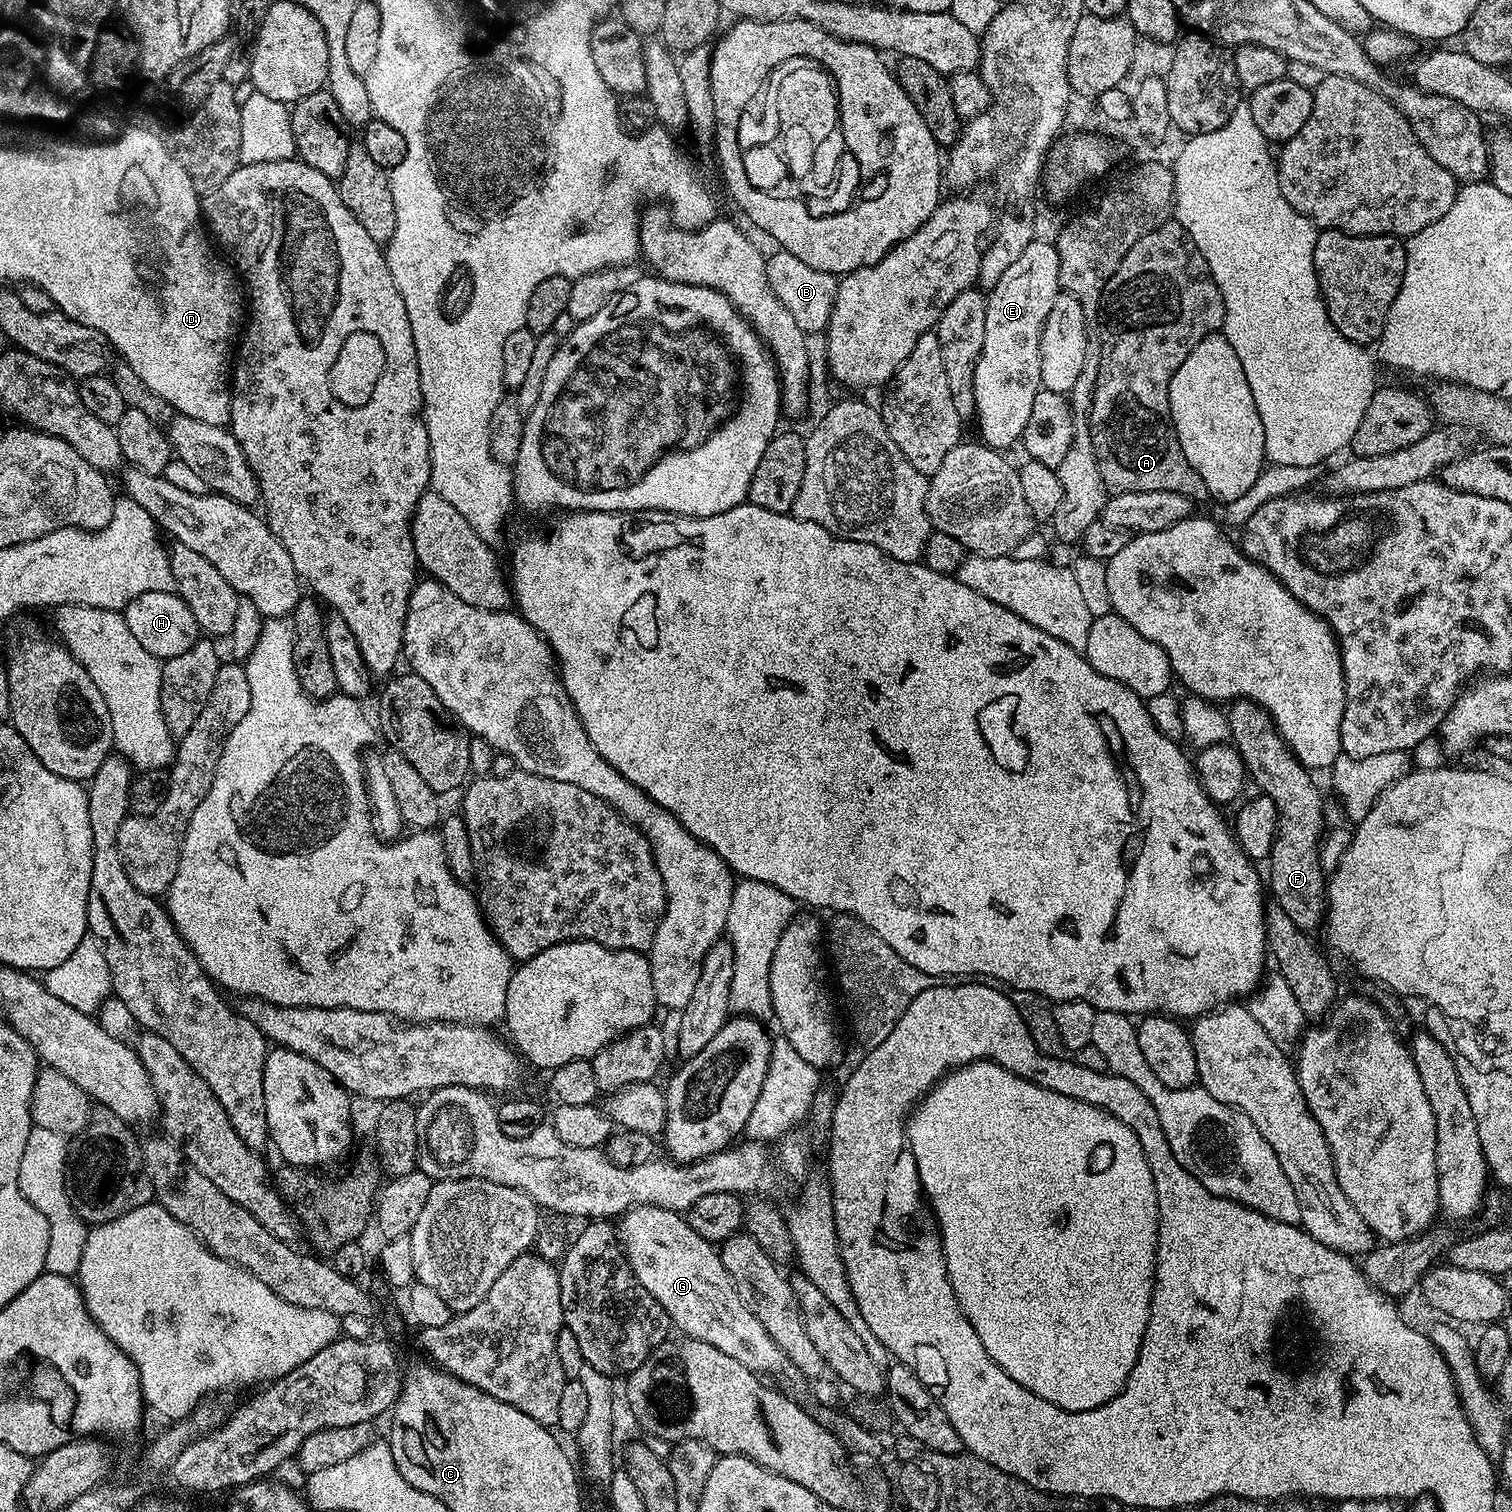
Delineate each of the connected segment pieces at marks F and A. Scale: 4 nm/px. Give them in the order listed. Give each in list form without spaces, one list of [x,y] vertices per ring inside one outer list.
[[[1238,700],[1227,709],[1226,713],[1232,732],[1231,743],[1244,759],[1251,783],[1253,780],[1260,787],[1257,789],[1263,795],[1269,796],[1280,811],[1280,829],[1276,832],[1272,854],[1266,864],[1268,867],[1266,880],[1270,885],[1271,899],[1279,908],[1286,910],[1286,914],[1290,914],[1290,918],[1299,928],[1313,930],[1312,928],[1318,927],[1319,924],[1321,927],[1326,916],[1326,869],[1320,864],[1320,854],[1322,841],[1326,836],[1326,825],[1324,826],[1324,800],[1320,797],[1320,788],[1312,781],[1313,773],[1305,768],[1301,760],[1297,760],[1288,743],[1280,737],[1276,723],[1272,721],[1271,714],[1265,708],[1258,707],[1252,700]]]
[[[1169,220],[1162,227],[1158,227],[1150,234],[1139,238],[1134,243],[1134,246],[1131,246],[1130,252],[1126,254],[1121,265],[1118,266],[1117,272],[1110,278],[1105,287],[1102,315],[1099,317],[1099,320],[1100,369],[1095,369],[1094,372],[1096,386],[1092,389],[1092,411],[1090,413],[1092,424],[1090,423],[1090,431],[1092,433],[1092,441],[1094,442],[1094,450],[1096,451],[1096,460],[1100,464],[1100,473],[1104,479],[1104,487],[1113,493],[1170,490],[1174,494],[1182,494],[1186,498],[1190,498],[1193,502],[1200,502],[1200,500],[1207,501],[1209,494],[1206,490],[1206,482],[1202,482],[1202,474],[1198,474],[1198,470],[1194,470],[1194,466],[1190,466],[1190,462],[1186,462],[1186,454],[1182,454],[1180,439],[1176,437],[1176,428],[1172,424],[1168,391],[1178,366],[1182,366],[1182,362],[1186,362],[1186,354],[1190,354],[1190,350],[1194,350],[1194,346],[1198,346],[1198,342],[1202,342],[1202,338],[1219,333],[1223,329],[1224,299],[1214,282],[1214,278],[1210,274],[1210,266],[1206,266],[1206,258],[1202,258],[1198,246],[1194,246],[1189,232],[1177,221]]]

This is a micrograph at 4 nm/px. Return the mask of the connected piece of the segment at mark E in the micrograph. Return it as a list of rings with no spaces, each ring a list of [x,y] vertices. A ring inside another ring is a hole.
[[[1033,238],[1026,250],[1002,274],[1002,278],[987,293],[986,299],[986,342],[982,346],[982,354],[974,370],[972,393],[976,399],[975,419],[980,419],[979,439],[988,447],[997,450],[1008,450],[1012,443],[1019,441],[1024,435],[1027,422],[1030,420],[1034,398],[1042,389],[1042,330],[1046,326],[1046,318],[1054,306],[1057,296],[1061,295],[1059,272],[1059,250],[1050,239]]]

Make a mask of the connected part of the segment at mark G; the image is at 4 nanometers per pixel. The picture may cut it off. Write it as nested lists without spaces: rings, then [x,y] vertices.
[[[662,1206],[631,1208],[619,1217],[618,1235],[624,1257],[638,1282],[658,1298],[675,1331],[676,1328],[680,1331],[677,1333],[689,1340],[710,1342],[714,1350],[722,1350],[722,1354],[765,1377],[784,1376],[793,1371],[786,1354],[766,1334],[766,1326],[742,1302],[730,1274],[726,1274],[726,1266],[722,1266],[717,1245],[702,1238],[681,1213],[662,1210]]]

